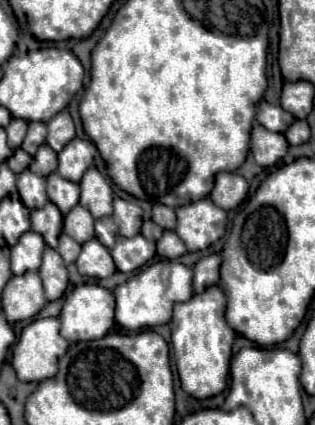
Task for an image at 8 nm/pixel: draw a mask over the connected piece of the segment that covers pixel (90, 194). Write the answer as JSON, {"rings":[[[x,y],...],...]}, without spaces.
{"rings":[[[90,167],[80,181],[80,205],[86,207],[94,219],[112,215],[112,189],[96,167]]]}

